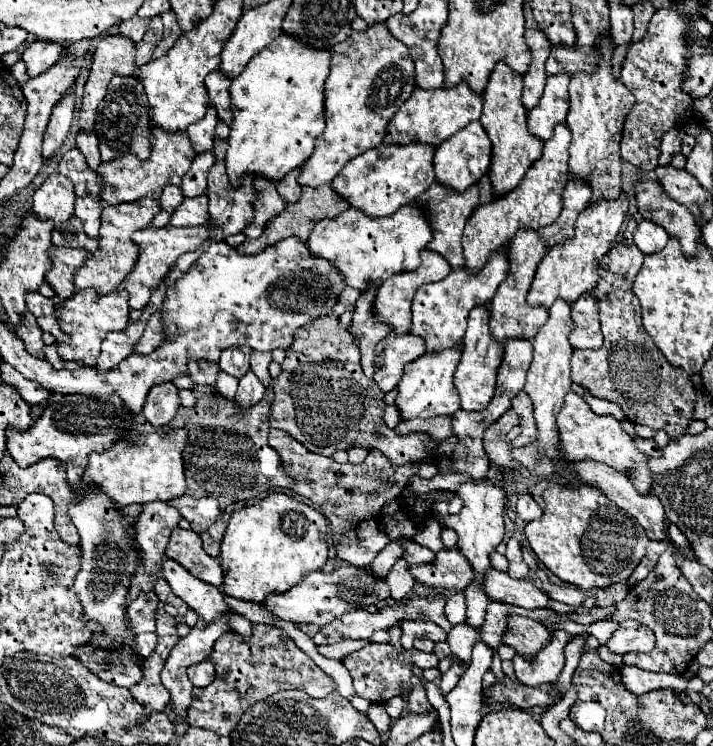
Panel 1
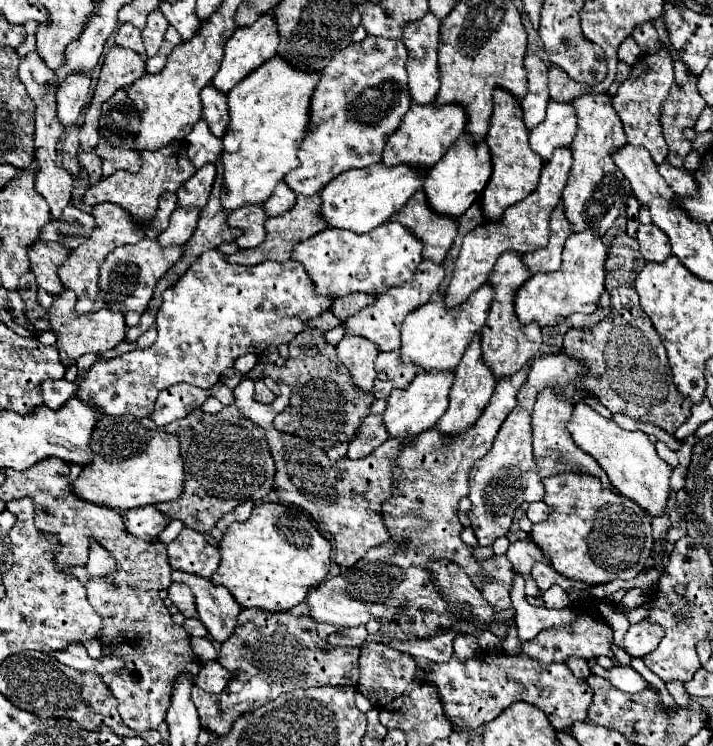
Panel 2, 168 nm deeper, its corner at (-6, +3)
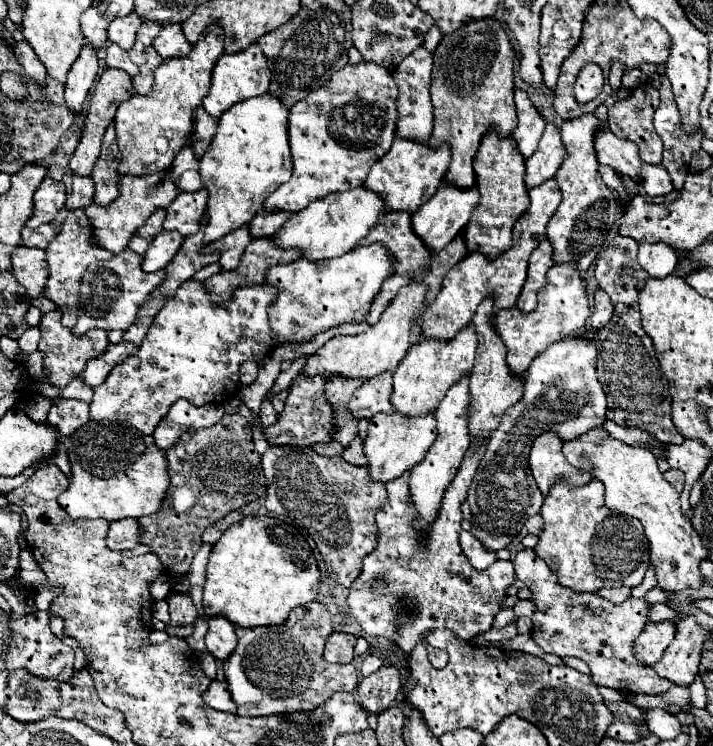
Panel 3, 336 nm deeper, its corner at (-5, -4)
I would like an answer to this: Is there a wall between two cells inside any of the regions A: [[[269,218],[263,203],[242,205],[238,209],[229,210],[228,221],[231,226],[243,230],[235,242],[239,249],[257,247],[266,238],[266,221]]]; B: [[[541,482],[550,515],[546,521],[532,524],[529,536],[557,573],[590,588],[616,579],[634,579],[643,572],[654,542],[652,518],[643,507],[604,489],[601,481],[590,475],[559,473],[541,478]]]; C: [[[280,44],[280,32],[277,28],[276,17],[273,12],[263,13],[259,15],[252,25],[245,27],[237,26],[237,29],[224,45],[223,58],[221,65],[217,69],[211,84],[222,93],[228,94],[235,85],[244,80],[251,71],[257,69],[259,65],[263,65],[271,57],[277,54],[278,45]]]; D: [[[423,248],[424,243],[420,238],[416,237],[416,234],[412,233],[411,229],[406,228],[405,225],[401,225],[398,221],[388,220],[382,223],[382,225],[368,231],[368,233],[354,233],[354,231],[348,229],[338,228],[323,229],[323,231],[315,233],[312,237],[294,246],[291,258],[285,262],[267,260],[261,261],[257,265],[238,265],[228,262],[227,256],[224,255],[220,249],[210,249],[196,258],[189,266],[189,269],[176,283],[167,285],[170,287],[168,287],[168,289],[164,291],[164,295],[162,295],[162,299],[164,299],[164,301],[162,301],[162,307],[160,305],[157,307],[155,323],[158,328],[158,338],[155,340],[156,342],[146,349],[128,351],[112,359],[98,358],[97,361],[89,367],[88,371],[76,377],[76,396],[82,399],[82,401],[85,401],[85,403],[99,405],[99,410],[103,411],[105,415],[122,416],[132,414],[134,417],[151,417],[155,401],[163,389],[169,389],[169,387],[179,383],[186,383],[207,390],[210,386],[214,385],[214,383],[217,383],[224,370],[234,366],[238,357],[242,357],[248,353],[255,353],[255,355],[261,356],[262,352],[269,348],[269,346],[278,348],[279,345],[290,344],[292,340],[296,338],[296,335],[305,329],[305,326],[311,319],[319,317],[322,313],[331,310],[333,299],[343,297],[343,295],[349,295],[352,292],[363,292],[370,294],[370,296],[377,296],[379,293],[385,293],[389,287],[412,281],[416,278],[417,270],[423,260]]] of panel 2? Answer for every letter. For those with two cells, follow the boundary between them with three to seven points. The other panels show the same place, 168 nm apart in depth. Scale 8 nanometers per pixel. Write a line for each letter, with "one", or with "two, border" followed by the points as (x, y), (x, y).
A: one
B: one
C: one
D: two, border (290, 258), (297, 260), (304, 267), (315, 285), (315, 289), (320, 294), (333, 298)

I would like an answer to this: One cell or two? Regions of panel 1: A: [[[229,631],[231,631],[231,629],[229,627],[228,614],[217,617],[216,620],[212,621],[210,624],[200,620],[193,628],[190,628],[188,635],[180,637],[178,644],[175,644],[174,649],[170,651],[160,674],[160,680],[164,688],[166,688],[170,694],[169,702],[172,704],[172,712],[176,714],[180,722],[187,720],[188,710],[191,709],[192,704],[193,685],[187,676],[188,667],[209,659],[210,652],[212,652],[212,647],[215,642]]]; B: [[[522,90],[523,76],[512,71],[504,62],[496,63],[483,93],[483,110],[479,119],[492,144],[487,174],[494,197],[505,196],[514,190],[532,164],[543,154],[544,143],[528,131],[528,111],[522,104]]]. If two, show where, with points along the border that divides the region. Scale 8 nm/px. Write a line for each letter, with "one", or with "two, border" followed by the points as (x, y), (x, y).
A: one
B: one

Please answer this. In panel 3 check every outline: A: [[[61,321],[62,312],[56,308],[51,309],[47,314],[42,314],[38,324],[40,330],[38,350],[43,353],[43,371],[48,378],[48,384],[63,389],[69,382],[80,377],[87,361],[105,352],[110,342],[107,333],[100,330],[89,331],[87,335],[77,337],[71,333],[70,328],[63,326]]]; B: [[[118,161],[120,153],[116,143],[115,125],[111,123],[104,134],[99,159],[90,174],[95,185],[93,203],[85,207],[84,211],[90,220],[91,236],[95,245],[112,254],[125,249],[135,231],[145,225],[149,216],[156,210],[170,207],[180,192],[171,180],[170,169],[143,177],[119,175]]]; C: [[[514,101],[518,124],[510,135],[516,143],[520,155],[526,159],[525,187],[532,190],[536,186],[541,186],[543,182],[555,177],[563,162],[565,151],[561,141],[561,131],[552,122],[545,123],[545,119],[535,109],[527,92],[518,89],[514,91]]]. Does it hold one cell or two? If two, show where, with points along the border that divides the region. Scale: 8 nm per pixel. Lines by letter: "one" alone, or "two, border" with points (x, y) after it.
A: one
B: two, border (120, 175), (117, 183), (118, 192), (114, 198), (105, 206), (93, 203)
C: two, border (546, 123), (535, 150), (526, 159)

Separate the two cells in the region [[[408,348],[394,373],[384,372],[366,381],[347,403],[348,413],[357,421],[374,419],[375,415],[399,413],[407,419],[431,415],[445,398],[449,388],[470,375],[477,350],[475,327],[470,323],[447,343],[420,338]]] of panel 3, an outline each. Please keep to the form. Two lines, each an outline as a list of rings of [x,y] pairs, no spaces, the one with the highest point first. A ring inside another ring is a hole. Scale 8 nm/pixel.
[[[470,323],[447,343],[420,338],[408,348],[405,358],[392,373],[393,388],[390,403],[396,413],[407,419],[431,415],[445,398],[449,388],[458,384],[464,376],[470,375],[477,350],[475,327]]]
[[[384,372],[366,381],[347,403],[348,413],[357,421],[374,419],[375,415],[396,413],[390,403],[393,380],[392,373]]]

